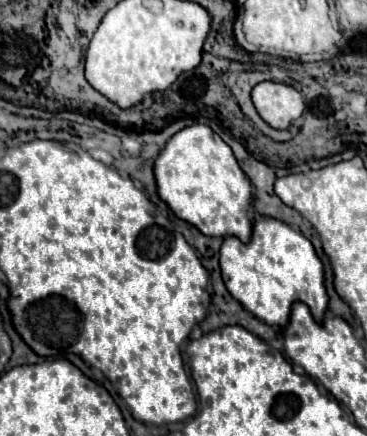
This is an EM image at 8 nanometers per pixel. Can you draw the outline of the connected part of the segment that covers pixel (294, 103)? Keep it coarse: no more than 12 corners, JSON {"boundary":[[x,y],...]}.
{"boundary":[[279,82],[251,90],[257,114],[287,130],[305,110],[303,96]]}

